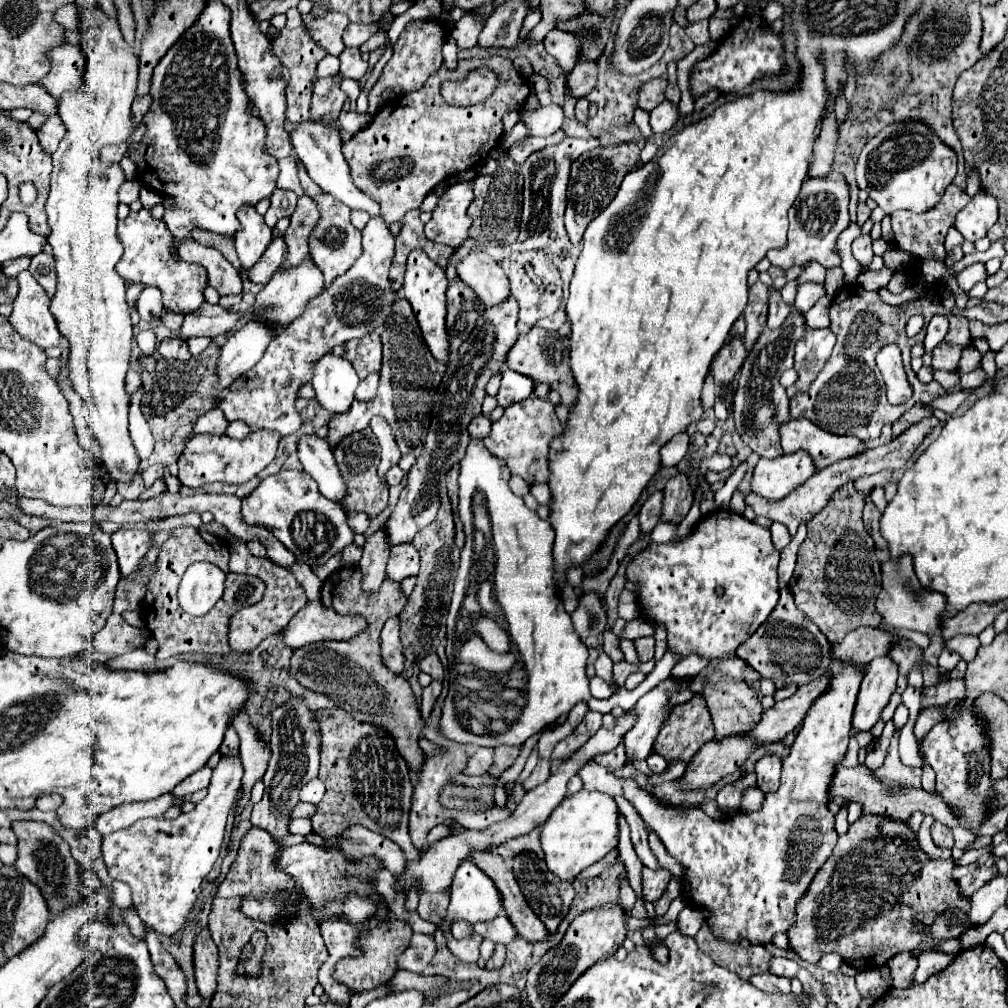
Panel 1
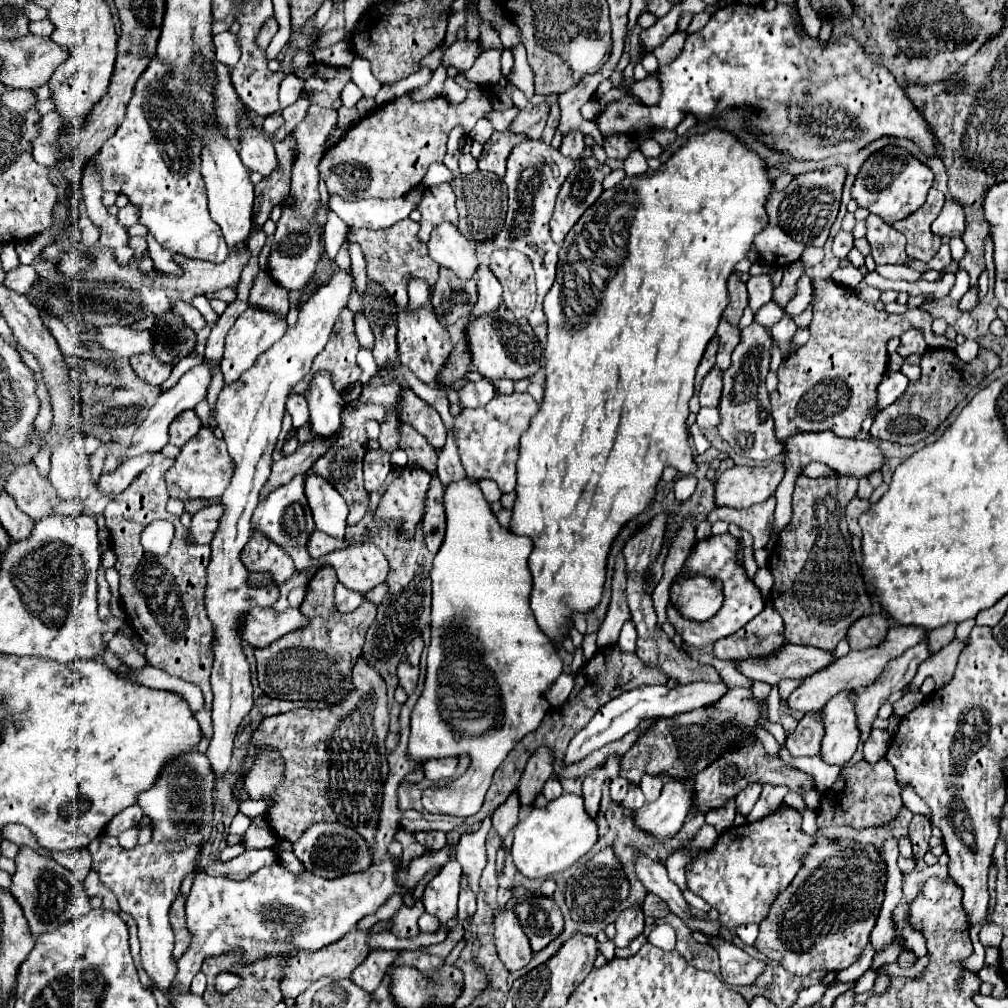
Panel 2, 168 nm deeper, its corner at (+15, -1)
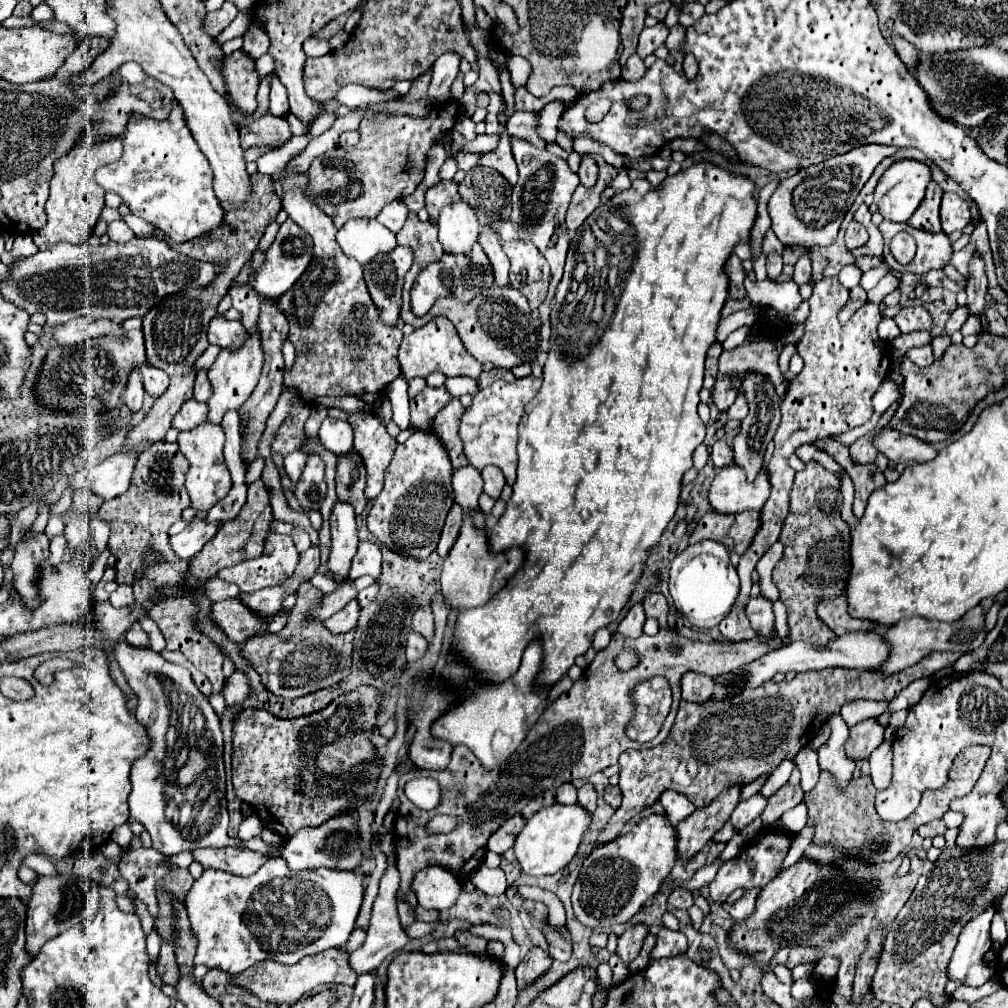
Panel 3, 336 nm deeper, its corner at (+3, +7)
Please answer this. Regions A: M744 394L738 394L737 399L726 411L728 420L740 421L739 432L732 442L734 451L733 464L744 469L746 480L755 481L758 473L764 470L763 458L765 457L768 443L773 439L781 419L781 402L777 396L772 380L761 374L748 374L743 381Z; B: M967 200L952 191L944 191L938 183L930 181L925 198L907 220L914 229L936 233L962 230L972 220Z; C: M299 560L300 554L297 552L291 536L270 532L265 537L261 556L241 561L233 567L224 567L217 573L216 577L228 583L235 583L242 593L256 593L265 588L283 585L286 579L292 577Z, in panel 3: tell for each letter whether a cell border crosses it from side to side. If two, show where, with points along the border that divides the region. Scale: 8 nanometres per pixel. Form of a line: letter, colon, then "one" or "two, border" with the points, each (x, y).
A: two, border (744, 394), (748, 405), (748, 413), (741, 422)
B: two, border (944, 191), (939, 205), (939, 224), (942, 230)
C: one

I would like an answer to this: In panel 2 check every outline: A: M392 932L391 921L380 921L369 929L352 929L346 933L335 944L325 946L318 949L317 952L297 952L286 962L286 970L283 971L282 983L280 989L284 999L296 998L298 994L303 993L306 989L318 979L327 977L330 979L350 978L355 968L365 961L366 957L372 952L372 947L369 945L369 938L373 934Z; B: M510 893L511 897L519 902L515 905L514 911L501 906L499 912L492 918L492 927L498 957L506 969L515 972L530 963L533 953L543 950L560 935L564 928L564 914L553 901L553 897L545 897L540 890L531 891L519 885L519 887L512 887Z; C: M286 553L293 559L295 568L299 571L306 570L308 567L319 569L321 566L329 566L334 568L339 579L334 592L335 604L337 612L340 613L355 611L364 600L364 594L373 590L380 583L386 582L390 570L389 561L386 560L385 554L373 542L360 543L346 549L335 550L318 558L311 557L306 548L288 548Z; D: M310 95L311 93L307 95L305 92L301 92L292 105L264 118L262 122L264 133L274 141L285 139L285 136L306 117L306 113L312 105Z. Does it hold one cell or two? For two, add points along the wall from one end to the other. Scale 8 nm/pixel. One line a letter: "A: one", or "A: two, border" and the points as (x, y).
A: one
B: two, border (514, 910), (523, 931), (533, 952)
C: two, border (339, 582), (351, 588), (363, 594)
D: two, border (280, 112), (284, 122), (273, 138)

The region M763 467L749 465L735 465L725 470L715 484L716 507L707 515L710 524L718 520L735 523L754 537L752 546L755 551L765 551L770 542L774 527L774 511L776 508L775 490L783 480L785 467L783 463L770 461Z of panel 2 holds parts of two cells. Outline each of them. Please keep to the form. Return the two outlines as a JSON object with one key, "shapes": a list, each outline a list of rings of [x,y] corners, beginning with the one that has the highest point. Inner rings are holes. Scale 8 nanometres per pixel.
{"shapes":[[[[770,461],[763,467],[735,465],[725,470],[715,484],[716,506],[743,509],[761,504],[775,494],[783,480],[783,463]]],[[[775,494],[768,497],[761,504],[748,508],[736,509],[729,506],[716,506],[707,515],[710,524],[718,520],[735,523],[739,528],[745,529],[754,537],[752,546],[755,551],[765,551],[770,542],[770,536],[774,527],[774,511],[776,508]]]]}

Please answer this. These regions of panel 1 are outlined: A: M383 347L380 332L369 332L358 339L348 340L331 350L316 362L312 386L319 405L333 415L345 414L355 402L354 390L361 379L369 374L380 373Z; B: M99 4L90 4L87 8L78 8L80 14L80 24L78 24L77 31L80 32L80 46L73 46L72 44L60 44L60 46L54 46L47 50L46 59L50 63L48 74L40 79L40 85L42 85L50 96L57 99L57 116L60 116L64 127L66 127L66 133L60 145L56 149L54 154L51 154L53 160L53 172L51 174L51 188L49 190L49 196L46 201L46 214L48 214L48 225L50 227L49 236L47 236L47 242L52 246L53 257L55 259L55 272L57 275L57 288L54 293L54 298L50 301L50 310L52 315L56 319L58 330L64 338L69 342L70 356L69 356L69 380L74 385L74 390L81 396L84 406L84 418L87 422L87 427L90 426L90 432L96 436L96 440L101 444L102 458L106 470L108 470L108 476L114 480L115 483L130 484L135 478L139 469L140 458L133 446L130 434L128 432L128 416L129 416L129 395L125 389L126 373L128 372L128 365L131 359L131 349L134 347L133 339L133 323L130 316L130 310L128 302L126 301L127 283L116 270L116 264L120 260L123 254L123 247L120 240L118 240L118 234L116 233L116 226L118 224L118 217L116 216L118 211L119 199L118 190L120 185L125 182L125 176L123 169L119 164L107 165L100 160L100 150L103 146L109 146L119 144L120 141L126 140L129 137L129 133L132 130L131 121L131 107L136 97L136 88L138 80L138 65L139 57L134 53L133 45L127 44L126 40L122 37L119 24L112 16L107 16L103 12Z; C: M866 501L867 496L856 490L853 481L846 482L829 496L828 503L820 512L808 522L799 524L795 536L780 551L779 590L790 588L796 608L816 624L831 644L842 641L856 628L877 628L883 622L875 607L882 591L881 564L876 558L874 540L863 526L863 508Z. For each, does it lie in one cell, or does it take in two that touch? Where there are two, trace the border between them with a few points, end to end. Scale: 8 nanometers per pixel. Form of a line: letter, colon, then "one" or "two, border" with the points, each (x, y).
A: two, border (330, 353), (345, 358), (360, 379)
B: two, border (80, 46), (85, 59), (80, 84), (76, 88), (65, 91), (58, 99)
C: two, border (805, 523), (806, 534), (796, 552), (795, 564), (788, 580), (789, 587)

